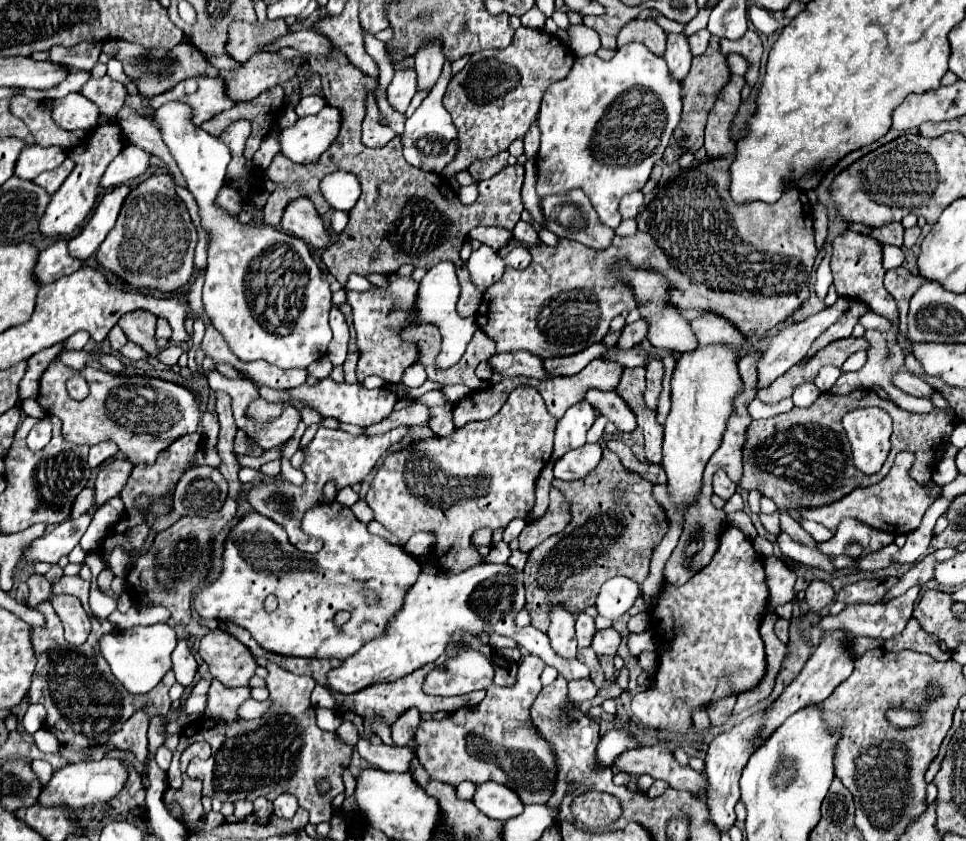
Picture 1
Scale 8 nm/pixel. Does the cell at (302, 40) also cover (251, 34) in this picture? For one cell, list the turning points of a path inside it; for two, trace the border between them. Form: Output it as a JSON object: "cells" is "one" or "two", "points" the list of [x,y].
{"cells":"two","points":[[260,52],[260,48],[263,48],[266,44],[275,42],[275,39],[283,37],[283,35],[286,35],[290,32]]}

